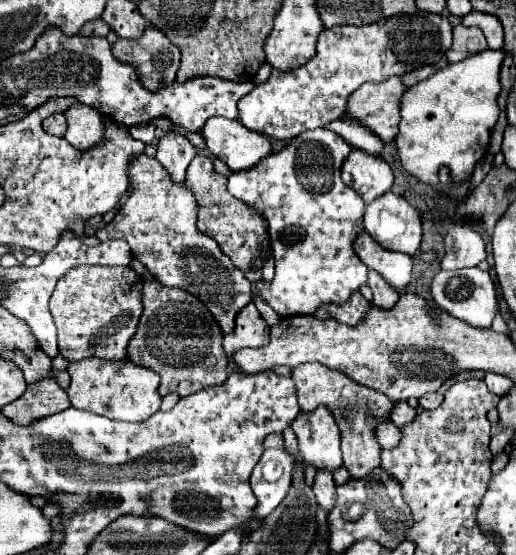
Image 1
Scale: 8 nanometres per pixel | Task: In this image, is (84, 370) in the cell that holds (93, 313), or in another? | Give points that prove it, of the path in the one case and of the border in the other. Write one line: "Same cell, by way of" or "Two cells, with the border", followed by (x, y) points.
Two cells, with the border (70, 362), (79, 362), (83, 359), (90, 358), (104, 359), (115, 362), (127, 358)

